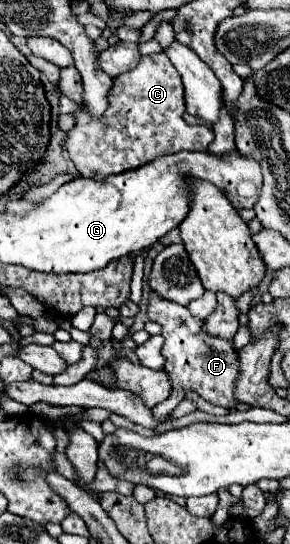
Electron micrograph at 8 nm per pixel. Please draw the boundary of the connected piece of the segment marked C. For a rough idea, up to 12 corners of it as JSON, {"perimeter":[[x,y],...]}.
{"perimeter":[[163,53],[113,79],[103,117],[75,117],[65,149],[105,179],[169,153],[207,151],[183,119]]}

